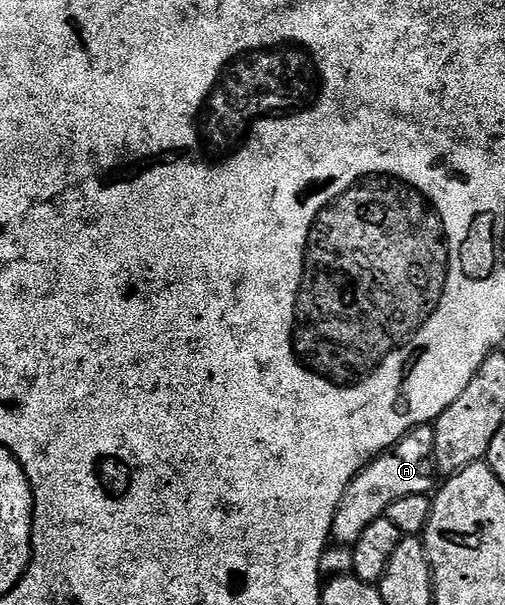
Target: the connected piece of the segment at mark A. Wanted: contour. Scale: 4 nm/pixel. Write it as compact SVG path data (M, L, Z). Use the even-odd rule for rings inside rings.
M425 426L407 432L402 439L376 457L362 469L350 482L346 494L336 511L332 523L331 539L337 545L351 546L362 538L362 530L370 526L379 516L385 515L388 508L398 498L406 498L406 494L429 495L433 491L434 477L434 427ZM432 488L432 489L431 489Z

